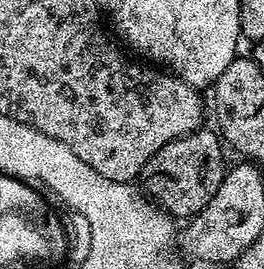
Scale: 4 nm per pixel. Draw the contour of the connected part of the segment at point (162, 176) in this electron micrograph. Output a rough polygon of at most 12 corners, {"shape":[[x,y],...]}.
{"shape":[[203,126],[148,158],[140,184],[171,218],[197,216],[228,171]]}

